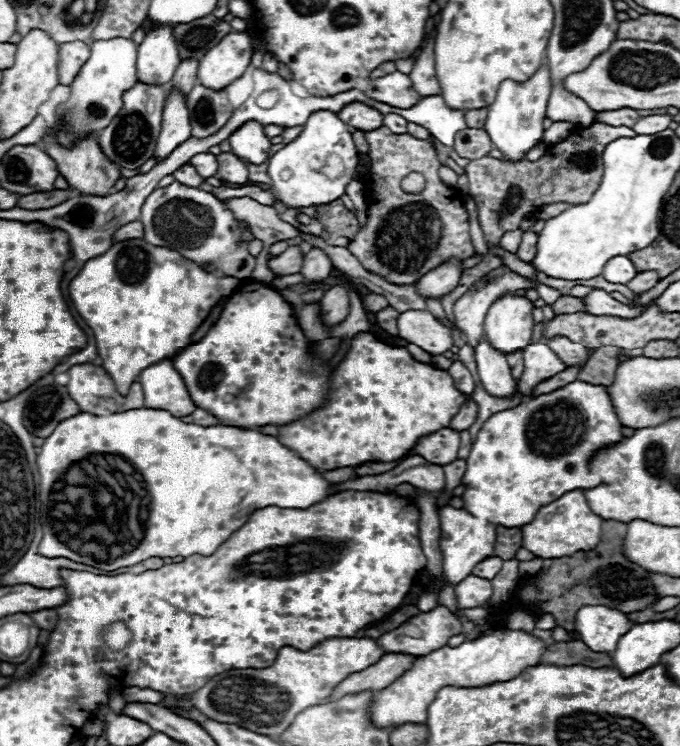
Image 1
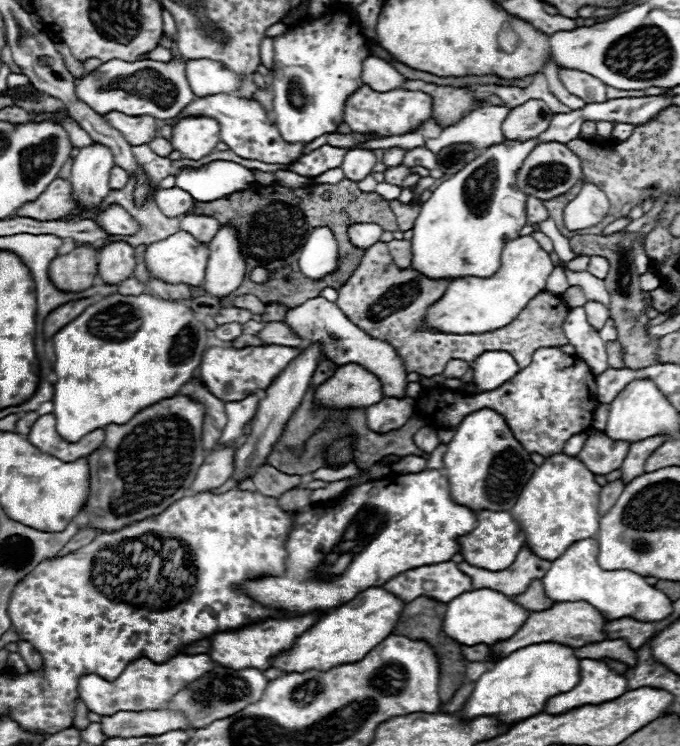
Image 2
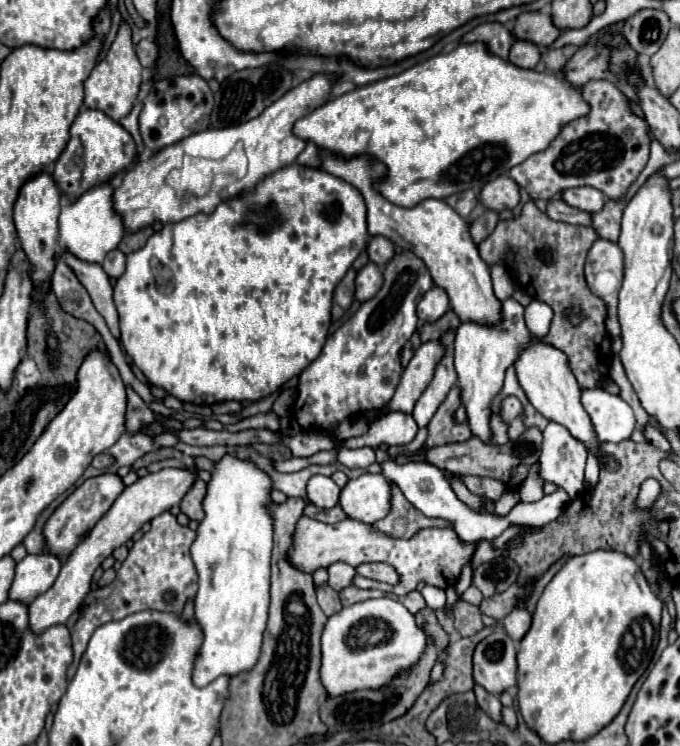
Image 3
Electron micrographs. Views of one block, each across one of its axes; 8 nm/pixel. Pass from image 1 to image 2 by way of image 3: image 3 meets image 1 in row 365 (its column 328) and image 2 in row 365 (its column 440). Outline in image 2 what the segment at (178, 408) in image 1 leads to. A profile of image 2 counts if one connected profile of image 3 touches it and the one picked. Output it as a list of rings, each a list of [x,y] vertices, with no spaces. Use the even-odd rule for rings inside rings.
[[[212,346],[204,352],[202,356],[202,364],[196,372],[196,376],[200,376],[200,380],[204,380],[204,384],[208,384],[208,388],[212,388],[214,396],[220,396],[220,400],[224,402],[232,402],[232,400],[242,400],[244,396],[254,394],[258,388],[266,390],[276,376],[300,354],[298,348],[290,348],[290,346],[248,346],[242,350],[236,348],[218,348]]]

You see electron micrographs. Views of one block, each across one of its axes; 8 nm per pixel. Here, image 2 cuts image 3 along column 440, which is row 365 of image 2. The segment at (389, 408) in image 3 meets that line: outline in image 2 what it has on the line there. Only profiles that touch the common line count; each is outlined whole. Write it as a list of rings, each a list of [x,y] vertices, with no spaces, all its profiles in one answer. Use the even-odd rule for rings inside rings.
[[[358,364],[340,366],[332,378],[316,388],[314,404],[330,410],[368,408],[384,398],[380,380]]]

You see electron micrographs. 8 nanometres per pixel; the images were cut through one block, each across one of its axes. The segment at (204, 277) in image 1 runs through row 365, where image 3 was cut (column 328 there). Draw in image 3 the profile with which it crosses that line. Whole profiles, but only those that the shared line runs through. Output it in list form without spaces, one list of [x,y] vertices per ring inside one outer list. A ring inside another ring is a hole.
[[[474,42],[474,44],[458,44],[450,54],[432,56],[432,58],[428,58],[428,60],[424,60],[424,62],[420,62],[420,64],[416,64],[416,66],[412,66],[412,68],[396,74],[396,76],[360,86],[354,92],[346,92],[346,94],[330,100],[328,104],[322,104],[320,108],[310,112],[308,116],[300,118],[294,124],[292,132],[306,142],[314,142],[318,148],[328,148],[328,152],[336,152],[336,156],[360,156],[360,152],[364,152],[364,156],[380,156],[380,160],[384,160],[384,164],[388,164],[388,184],[384,184],[384,188],[380,188],[380,192],[384,192],[384,196],[388,196],[388,200],[392,200],[392,204],[404,206],[404,204],[418,204],[420,200],[426,200],[428,196],[432,196],[436,200],[446,200],[448,196],[452,196],[456,192],[464,192],[464,190],[480,192],[480,188],[486,182],[490,182],[490,180],[494,180],[496,176],[502,176],[502,174],[506,176],[516,164],[524,162],[528,156],[548,148],[548,144],[558,136],[562,124],[566,124],[574,118],[580,118],[584,114],[588,114],[588,104],[582,100],[580,90],[570,86],[564,80],[562,72],[548,74],[548,72],[518,68],[510,62],[504,62],[498,56],[488,54],[484,44]]]

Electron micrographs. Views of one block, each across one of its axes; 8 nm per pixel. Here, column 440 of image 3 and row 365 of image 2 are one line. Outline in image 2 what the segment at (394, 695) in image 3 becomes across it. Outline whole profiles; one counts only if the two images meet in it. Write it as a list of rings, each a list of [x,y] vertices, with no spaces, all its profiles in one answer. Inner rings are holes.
[[[614,232],[610,236],[602,236],[602,234],[574,236],[574,238],[570,238],[570,246],[572,246],[572,250],[576,254],[604,256],[610,262],[608,278],[604,278],[606,290],[610,294],[610,318],[614,320],[614,326],[618,330],[618,342],[620,342],[622,352],[624,352],[626,368],[640,370],[640,368],[656,364],[656,346],[658,346],[658,340],[648,340],[646,338],[648,318],[644,314],[644,302],[642,302],[638,272],[634,268],[634,254],[632,254],[632,240],[634,240],[634,236],[636,236],[636,232],[632,232],[632,234]]]

